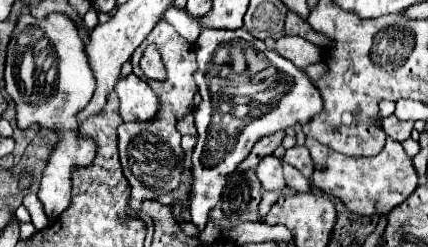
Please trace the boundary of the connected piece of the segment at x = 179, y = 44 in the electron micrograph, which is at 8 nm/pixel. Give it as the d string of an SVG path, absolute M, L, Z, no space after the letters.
M159 21L155 25L155 29L145 37L145 41L135 49L135 53L131 57L133 73L139 77L143 77L143 71L139 67L139 59L141 59L147 45L157 45L161 59L165 63L165 69L167 69L165 81L147 79L149 87L159 97L161 107L153 119L121 123L117 129L119 157L121 157L123 173L129 181L131 190L129 205L131 210L135 212L139 212L144 200L154 200L159 193L169 193L169 191L179 187L185 155L181 149L181 133L177 131L175 125L183 115L193 111L193 95L197 93L197 85L193 81L193 71L197 69L195 53L193 53L193 45L185 37L181 37L169 23Z

